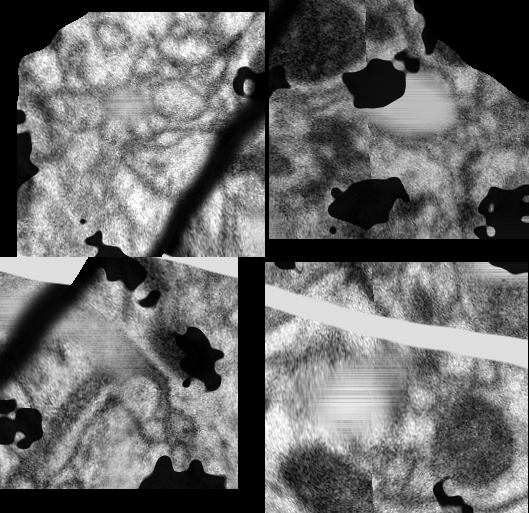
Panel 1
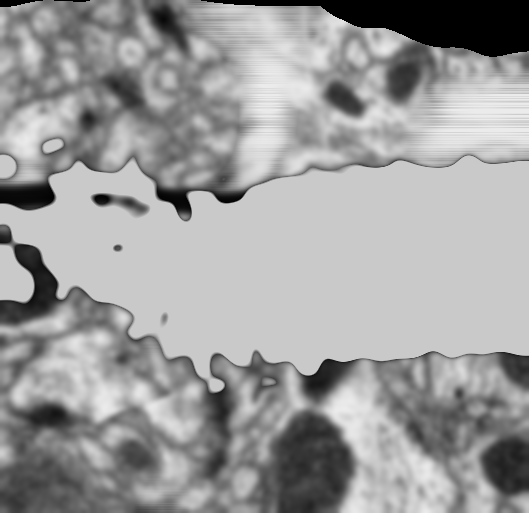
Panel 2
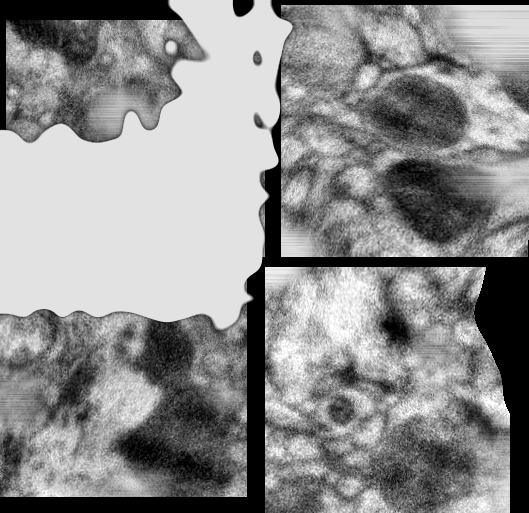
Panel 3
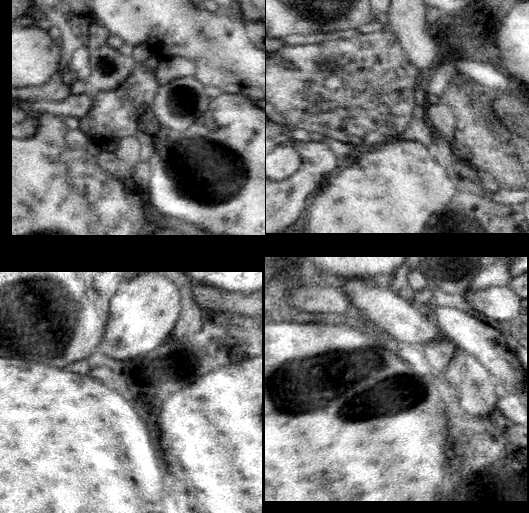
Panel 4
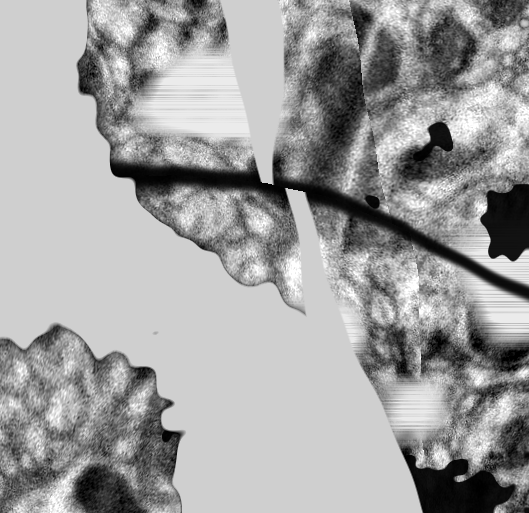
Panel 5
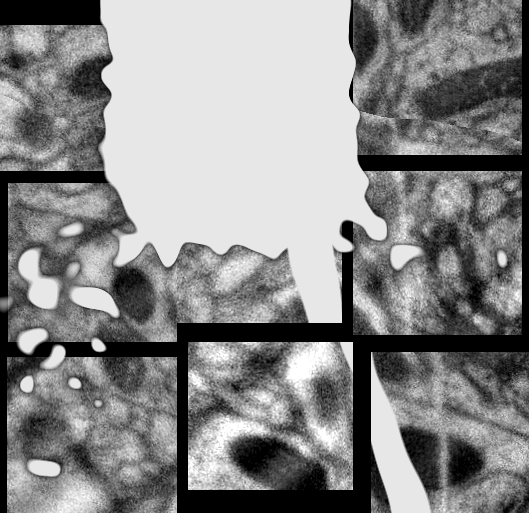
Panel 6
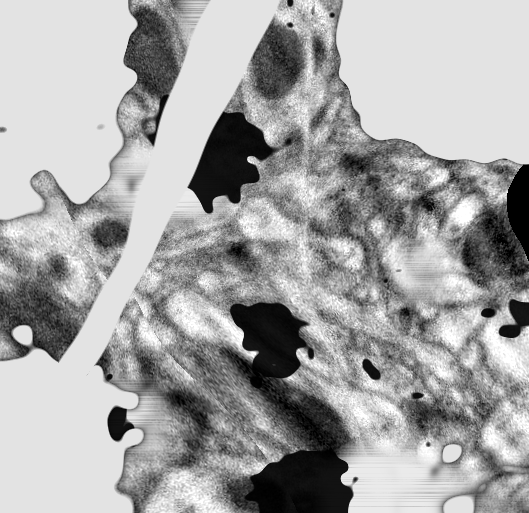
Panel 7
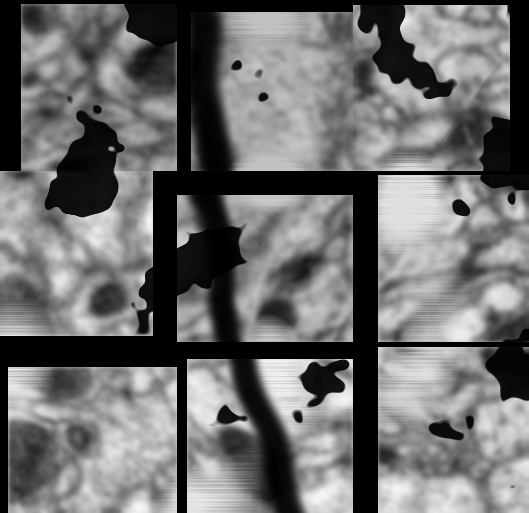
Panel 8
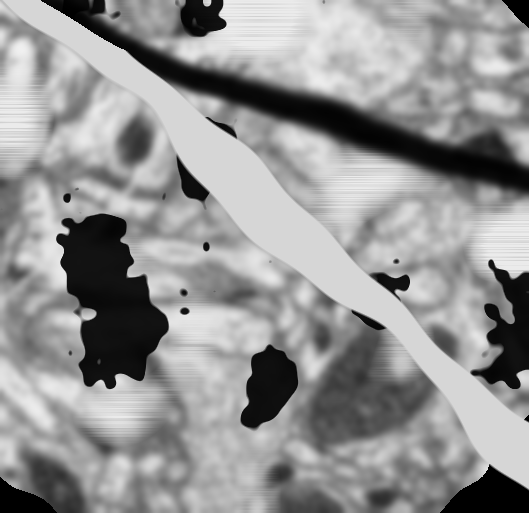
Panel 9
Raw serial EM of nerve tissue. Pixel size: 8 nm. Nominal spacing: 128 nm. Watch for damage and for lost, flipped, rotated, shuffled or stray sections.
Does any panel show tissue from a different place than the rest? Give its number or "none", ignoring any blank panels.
4

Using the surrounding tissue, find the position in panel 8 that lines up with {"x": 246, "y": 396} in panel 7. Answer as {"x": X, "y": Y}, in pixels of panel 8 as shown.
{"x": 224, "y": 463}

